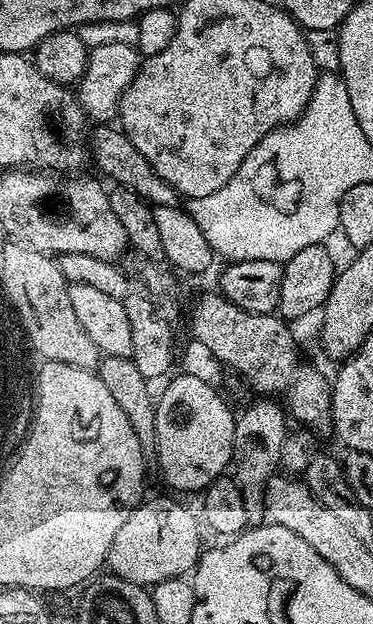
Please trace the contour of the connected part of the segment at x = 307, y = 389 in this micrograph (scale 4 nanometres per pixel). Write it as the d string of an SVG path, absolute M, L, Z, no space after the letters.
M218 291L204 294L195 303L194 310L190 313L190 329L194 332L195 339L210 352L207 354L213 360L221 362L227 370L229 368L235 369L258 392L258 395L273 395L275 398L281 399L284 402L285 412L293 420L295 417L300 424L315 429L322 437L327 436L329 438L334 419L332 415L331 378L325 377L316 366L302 361L301 355L298 354L298 345L294 342L294 333L289 328L293 329L283 318L274 313L244 311L240 307L236 307L236 303L232 303Z

